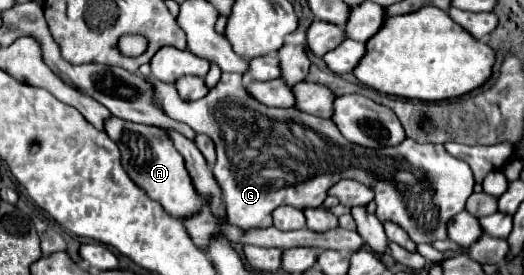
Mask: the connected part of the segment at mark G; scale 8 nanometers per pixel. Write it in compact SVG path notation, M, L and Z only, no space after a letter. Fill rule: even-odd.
M222 73L216 87L208 91L206 97L198 101L182 101L176 87L170 83L162 83L154 77L146 77L150 85L154 85L154 103L174 121L190 125L196 133L208 135L216 145L216 165L212 169L214 179L222 189L222 201L226 207L226 217L230 223L250 229L250 227L270 227L272 211L280 205L292 205L296 209L320 207L326 199L326 191L340 179L356 179L368 185L376 197L376 217L386 223L392 221L400 225L414 243L432 243L436 239L448 239L446 225L448 221L460 213L466 205L466 199L472 195L474 177L468 163L454 159L446 153L444 145L420 145L414 139L404 139L398 147L386 149L366 149L346 141L340 131L334 127L332 119L322 119L294 107L266 107L254 101L244 87L242 75L238 73Z

